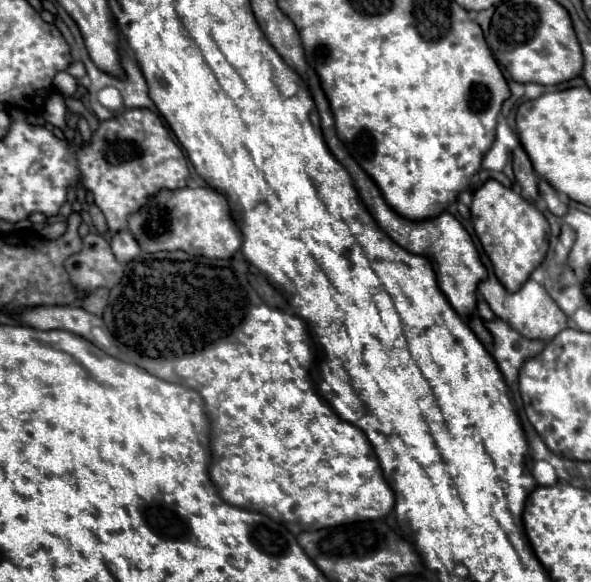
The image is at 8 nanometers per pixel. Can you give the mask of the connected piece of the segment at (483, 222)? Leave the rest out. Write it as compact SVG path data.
M488 179L474 193L470 213L472 213L474 231L494 265L494 273L498 281L514 293L514 289L520 289L524 281L530 277L530 273L542 263L548 251L550 225L546 217L522 195L514 193L512 189L504 187L494 179Z

